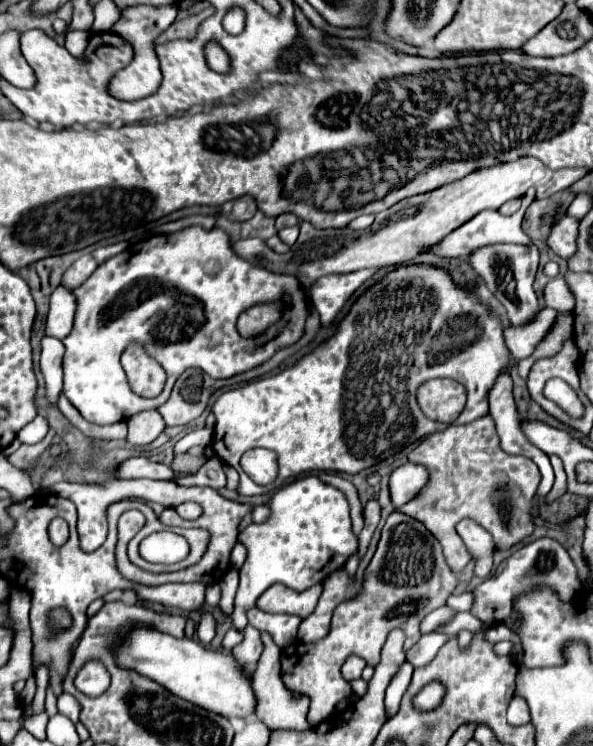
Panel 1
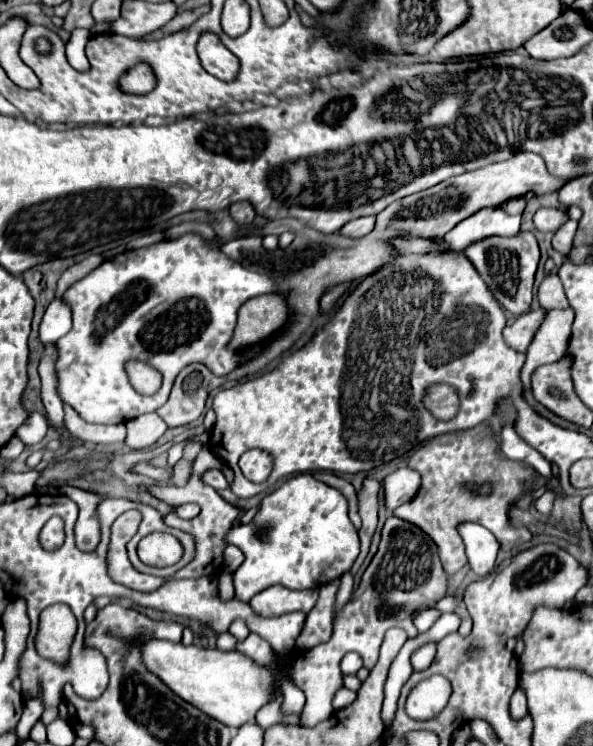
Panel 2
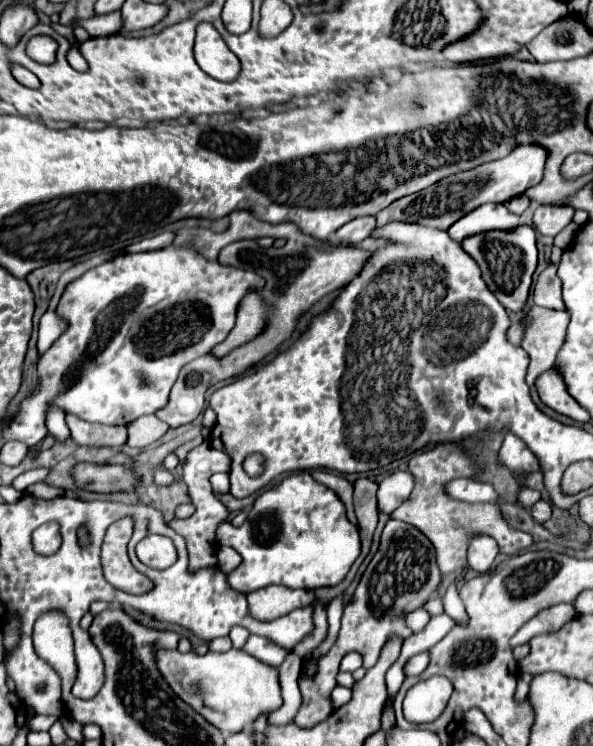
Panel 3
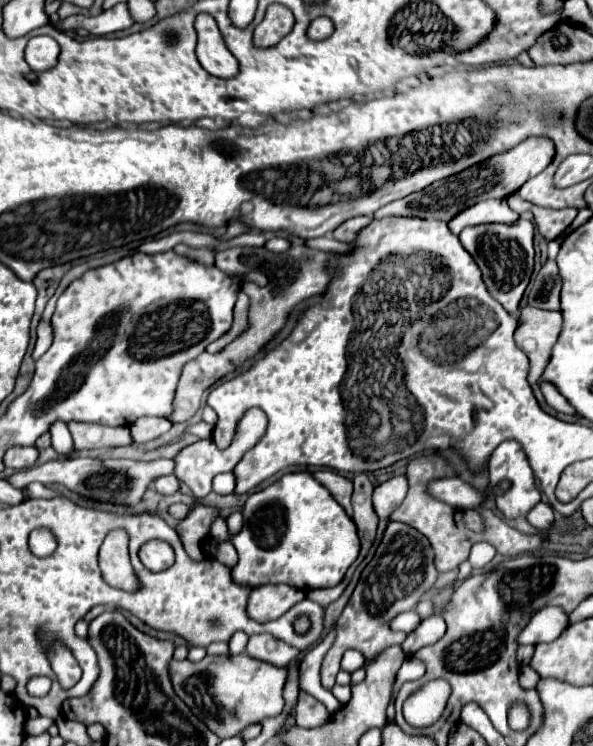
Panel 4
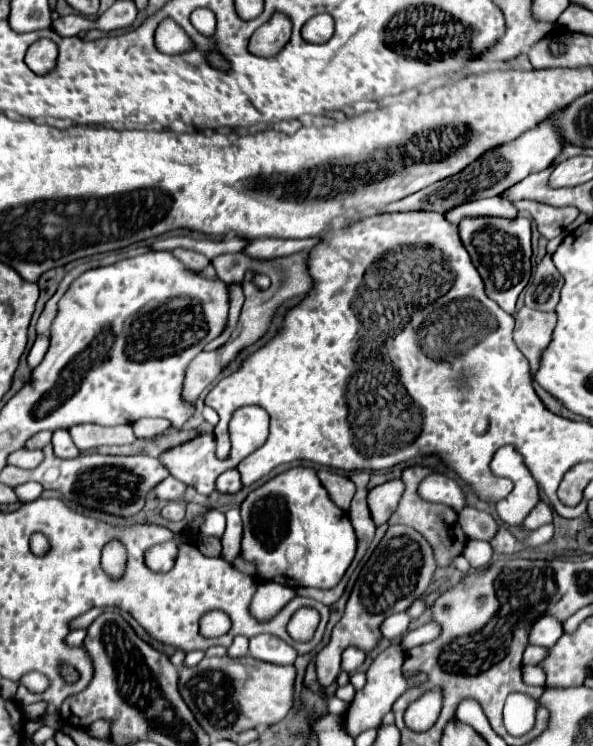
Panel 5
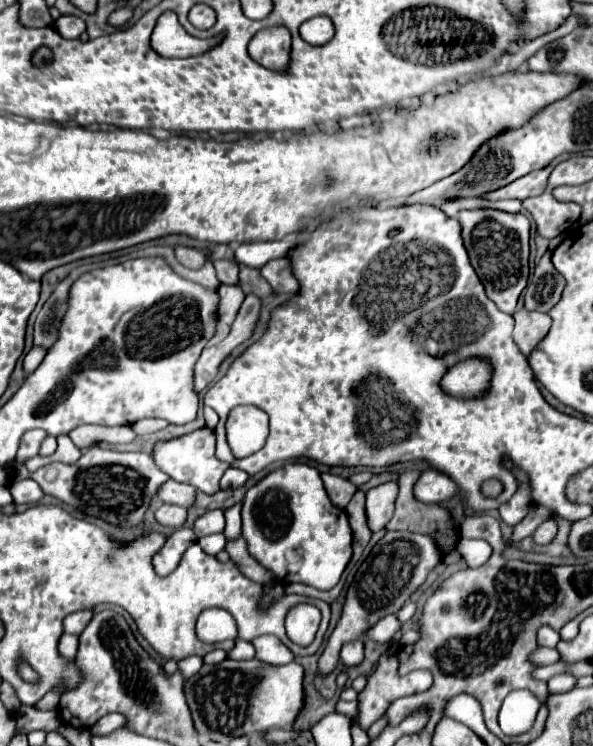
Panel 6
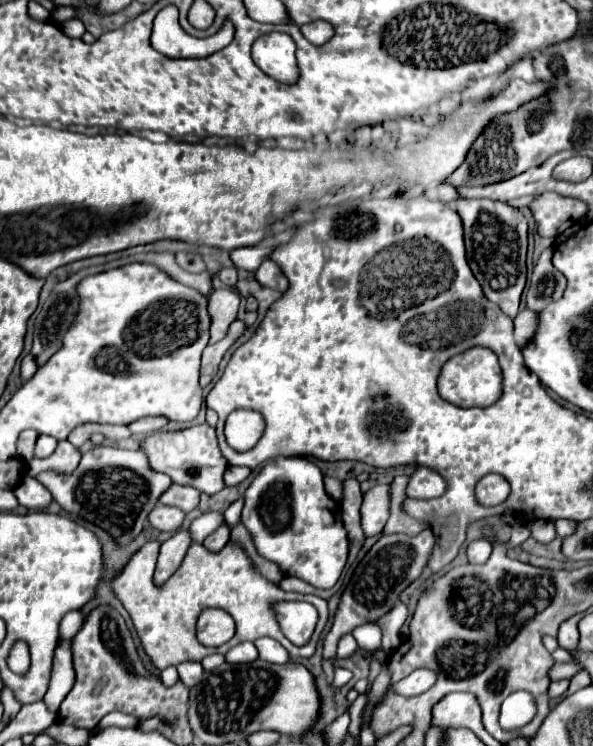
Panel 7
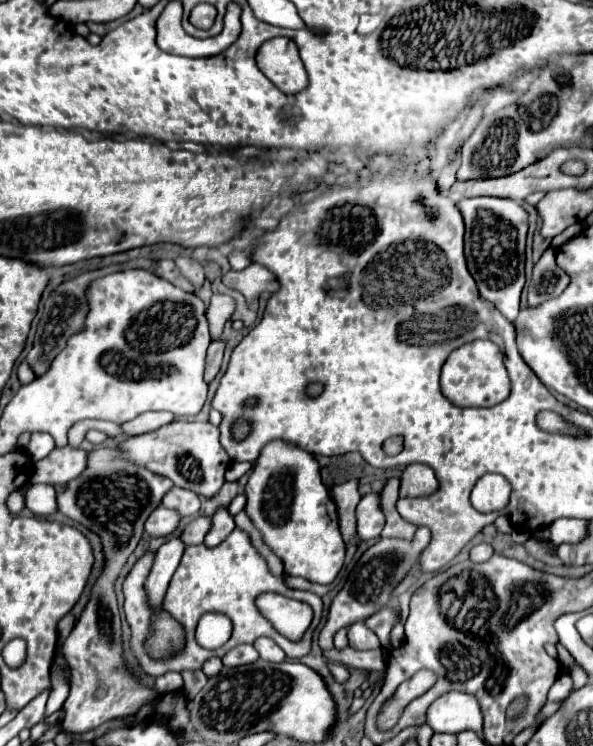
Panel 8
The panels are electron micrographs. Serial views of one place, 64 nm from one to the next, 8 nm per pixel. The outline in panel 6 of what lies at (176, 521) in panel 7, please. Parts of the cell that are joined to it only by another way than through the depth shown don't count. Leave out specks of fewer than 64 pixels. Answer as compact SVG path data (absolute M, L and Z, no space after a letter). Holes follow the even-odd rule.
M162 504L158 510L156 510L156 520L162 524L162 526L170 526L170 528L180 528L186 520L186 508L178 508L178 506L168 506L168 504Z

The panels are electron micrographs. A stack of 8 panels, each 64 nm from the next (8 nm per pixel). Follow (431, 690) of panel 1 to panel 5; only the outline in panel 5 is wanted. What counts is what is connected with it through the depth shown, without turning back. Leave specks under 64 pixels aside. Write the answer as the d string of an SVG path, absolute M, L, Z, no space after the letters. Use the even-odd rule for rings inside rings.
M432 690L426 696L418 698L408 706L408 712L404 714L406 726L410 730L428 730L440 714L440 704L442 704L440 690Z

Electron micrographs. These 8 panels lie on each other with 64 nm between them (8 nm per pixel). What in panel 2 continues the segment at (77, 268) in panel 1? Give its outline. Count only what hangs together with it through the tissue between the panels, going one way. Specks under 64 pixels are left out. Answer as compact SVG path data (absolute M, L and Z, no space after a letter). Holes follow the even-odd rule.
M92 254L90 258L86 258L86 260L82 260L82 262L78 262L78 264L74 264L74 266L70 266L62 276L60 276L60 280L58 280L58 290L56 290L56 298L62 298L62 294L74 284L74 282L78 282L84 274L88 274L90 270L94 270L100 262L104 262L104 258L100 256L100 254Z

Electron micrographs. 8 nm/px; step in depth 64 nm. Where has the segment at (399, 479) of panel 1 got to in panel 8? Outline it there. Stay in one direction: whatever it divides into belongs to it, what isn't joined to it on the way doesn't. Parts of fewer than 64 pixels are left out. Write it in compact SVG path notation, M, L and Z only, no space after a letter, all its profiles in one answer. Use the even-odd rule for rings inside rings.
M378 492L366 494L356 506L356 532L360 540L374 540L384 528L384 514L380 510Z

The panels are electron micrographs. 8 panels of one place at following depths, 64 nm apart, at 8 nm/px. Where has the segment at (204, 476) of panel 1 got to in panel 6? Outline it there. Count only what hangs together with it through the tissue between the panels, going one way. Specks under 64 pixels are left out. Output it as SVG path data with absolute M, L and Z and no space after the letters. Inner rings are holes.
M228 468L228 470L224 472L224 476L222 476L220 486L222 486L222 490L240 488L246 480L248 480L248 474L246 474L244 470L240 470L240 468Z

